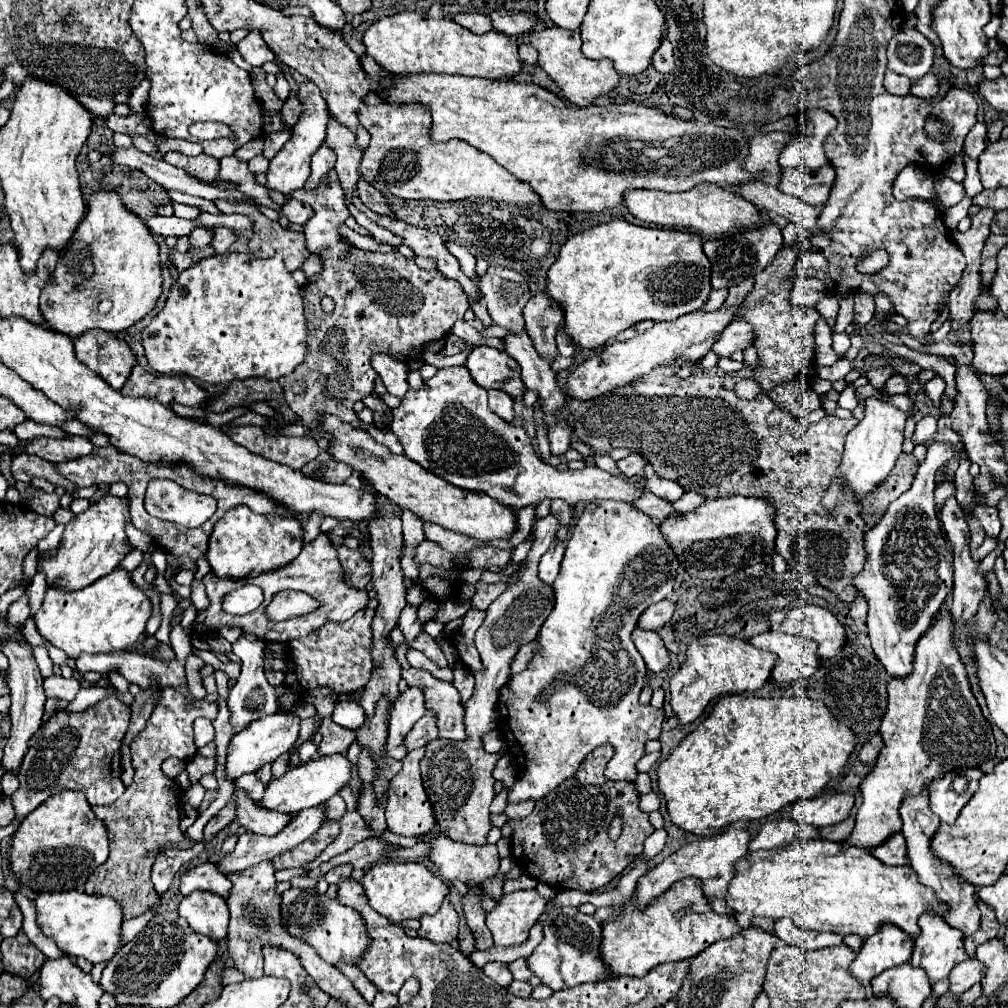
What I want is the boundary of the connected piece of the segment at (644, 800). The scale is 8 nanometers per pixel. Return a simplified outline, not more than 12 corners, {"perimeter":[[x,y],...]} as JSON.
{"perimeter":[[655,792],[641,796],[645,812],[659,810],[659,796]]}

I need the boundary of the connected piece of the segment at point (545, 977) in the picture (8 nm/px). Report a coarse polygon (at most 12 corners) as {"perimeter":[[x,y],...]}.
{"perimeter":[[555,908],[527,958],[555,992],[613,976],[601,922]]}

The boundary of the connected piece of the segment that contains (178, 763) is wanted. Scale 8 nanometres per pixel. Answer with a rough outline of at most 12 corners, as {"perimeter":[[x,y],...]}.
{"perimeter":[[167,758],[163,772],[177,778],[187,770],[187,762],[179,758]]}

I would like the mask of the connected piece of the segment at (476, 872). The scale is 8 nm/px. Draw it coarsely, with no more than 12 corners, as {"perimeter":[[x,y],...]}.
{"perimeter":[[431,842],[443,880],[483,884],[499,874],[495,844]]}

